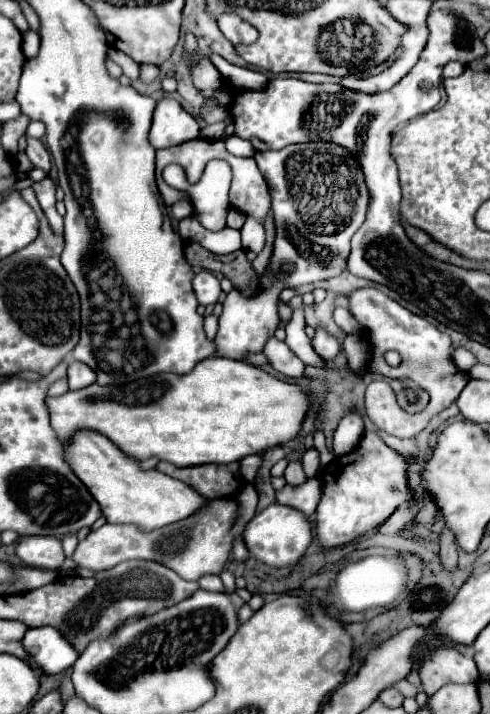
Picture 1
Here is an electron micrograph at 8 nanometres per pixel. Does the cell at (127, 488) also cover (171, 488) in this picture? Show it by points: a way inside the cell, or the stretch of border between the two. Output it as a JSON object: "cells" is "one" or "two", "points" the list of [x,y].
{"cells":"one","points":[[149,491]]}

